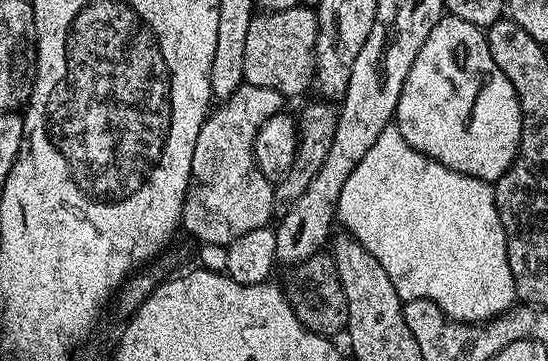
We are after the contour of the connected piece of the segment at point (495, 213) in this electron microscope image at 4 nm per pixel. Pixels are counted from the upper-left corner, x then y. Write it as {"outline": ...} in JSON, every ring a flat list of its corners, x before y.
{"outline":[[395,125,385,128,382,135,379,135,370,151,364,155,363,159,343,185,343,191,337,200,337,219,342,222,342,228,350,233,350,236,363,243,375,259,379,259,383,264,383,269,387,272,387,277,391,279,395,289,399,291,401,300,406,302,411,299,431,299,445,314,453,321,464,321,466,323,484,323,492,317,498,317,500,313,506,313,512,309,517,301,515,291,515,279,511,275,511,263,507,263,507,239,503,231,503,223,499,219,499,211,495,203,493,185,487,181,480,181,471,175,463,175,461,172,451,171,450,168,443,167,439,162,415,151,404,139,402,133]]}

